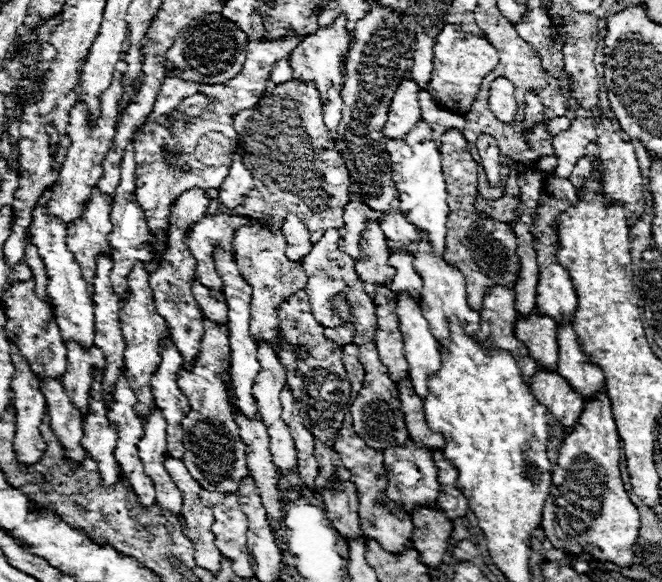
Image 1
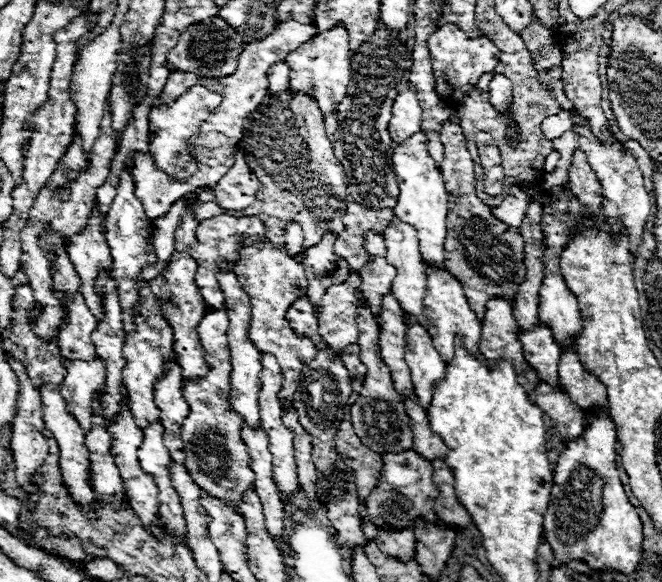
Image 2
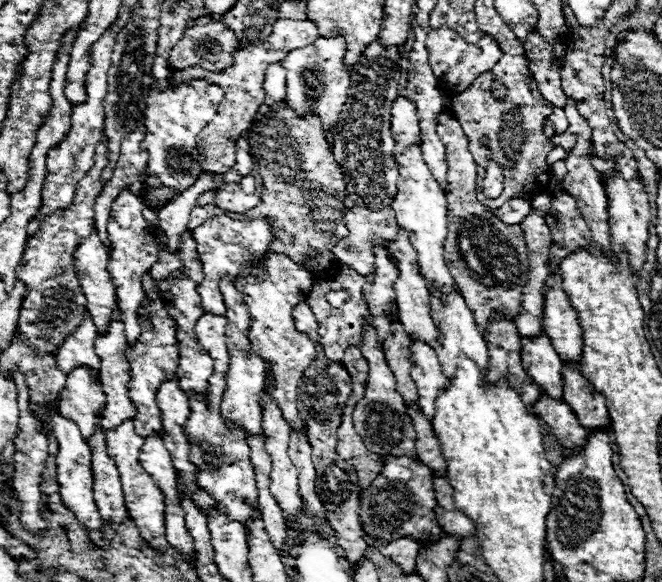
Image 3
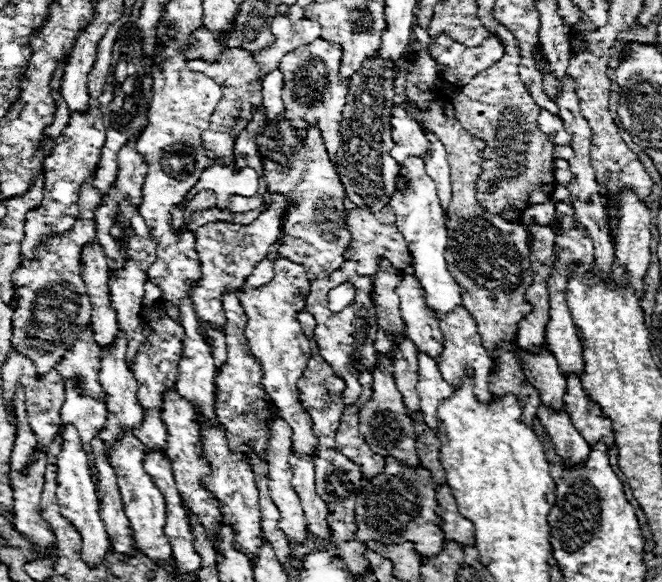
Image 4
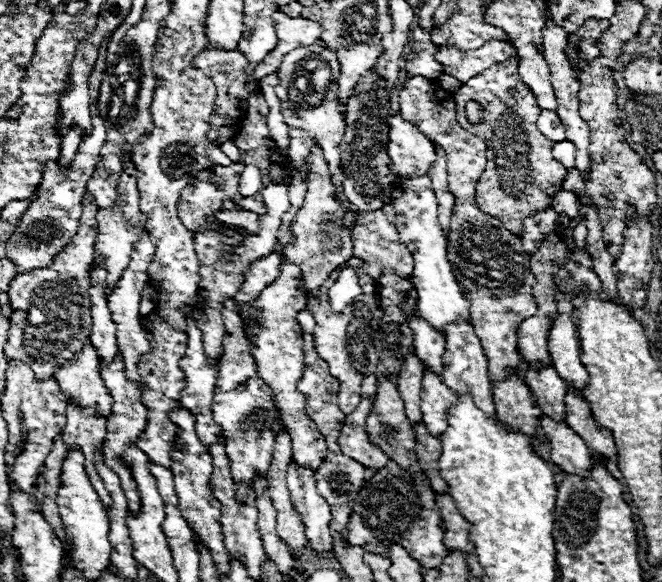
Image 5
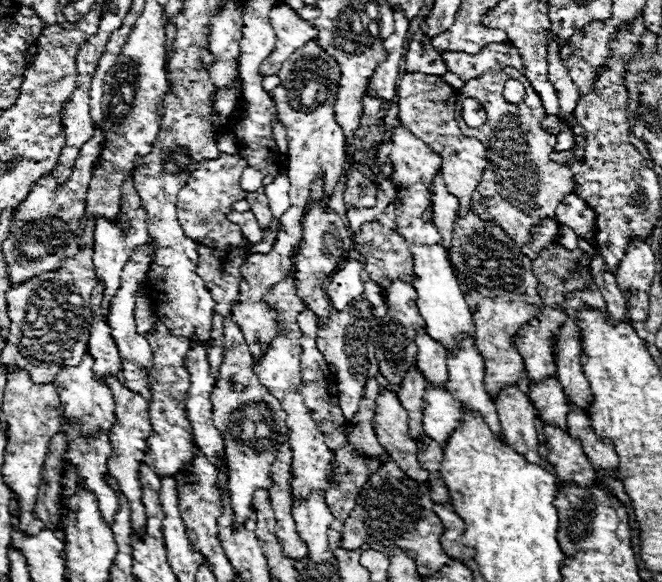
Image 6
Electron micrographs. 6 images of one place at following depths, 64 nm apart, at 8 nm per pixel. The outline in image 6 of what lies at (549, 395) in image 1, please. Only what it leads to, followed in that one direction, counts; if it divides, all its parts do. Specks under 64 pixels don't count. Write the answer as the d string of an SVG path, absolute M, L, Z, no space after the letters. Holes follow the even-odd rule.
M544 424L546 446L550 450L548 462L554 466L556 476L562 482L574 482L582 486L590 486L594 482L596 470L588 462L580 440L572 438L566 430Z

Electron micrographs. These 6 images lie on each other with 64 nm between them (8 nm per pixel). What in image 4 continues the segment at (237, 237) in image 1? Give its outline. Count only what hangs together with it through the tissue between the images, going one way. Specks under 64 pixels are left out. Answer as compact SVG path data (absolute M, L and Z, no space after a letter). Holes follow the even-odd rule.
M276 258L274 260L274 278L254 290L240 288L240 302L244 306L244 312L248 316L248 326L244 330L248 338L250 352L260 360L260 366L264 368L264 388L268 392L268 398L272 404L276 404L278 414L288 422L292 428L292 446L296 454L314 454L316 450L316 436L312 434L312 420L302 410L296 382L302 376L308 360L312 358L310 340L304 336L296 312L304 308L306 296L310 290L310 280L306 270L300 264L290 262L288 258Z

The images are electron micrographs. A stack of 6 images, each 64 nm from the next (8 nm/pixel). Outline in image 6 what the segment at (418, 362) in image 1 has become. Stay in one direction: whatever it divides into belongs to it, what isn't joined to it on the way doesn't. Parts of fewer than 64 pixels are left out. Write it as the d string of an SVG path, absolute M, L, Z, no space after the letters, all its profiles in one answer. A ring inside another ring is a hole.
M428 382L424 392L424 432L444 446L460 416L460 402L446 388Z

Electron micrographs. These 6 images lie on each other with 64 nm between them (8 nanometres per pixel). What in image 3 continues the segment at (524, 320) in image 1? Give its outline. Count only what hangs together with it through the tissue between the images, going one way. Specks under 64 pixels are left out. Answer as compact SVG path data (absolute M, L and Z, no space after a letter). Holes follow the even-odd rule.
M546 334L522 340L522 362L524 362L524 370L548 396L552 398L562 396L562 388L564 388L560 376L562 360Z

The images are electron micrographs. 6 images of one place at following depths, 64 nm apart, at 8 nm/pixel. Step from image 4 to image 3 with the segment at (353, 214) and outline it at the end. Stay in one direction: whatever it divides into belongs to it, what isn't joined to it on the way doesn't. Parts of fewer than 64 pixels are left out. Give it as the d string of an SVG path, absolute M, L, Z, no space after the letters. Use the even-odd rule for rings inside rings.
M354 206L346 212L344 224L348 224L348 236L336 244L334 254L340 262L352 266L358 274L366 276L372 272L372 244L376 240L390 242L396 234L396 220L394 210L386 206L380 212L372 212L368 208ZM376 218L376 222L374 222Z

